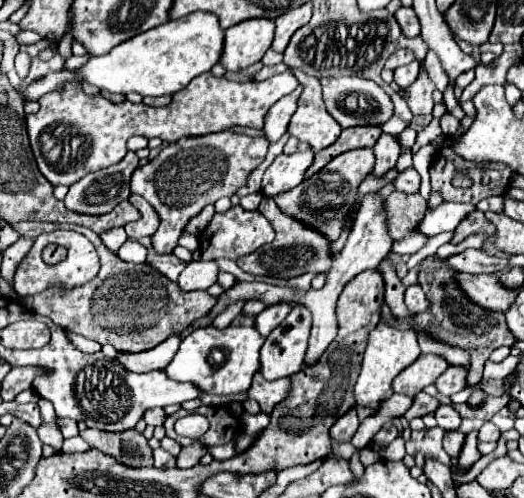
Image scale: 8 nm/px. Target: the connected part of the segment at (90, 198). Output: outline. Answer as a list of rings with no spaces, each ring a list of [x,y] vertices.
[[[128,152],[122,162],[92,172],[70,186],[64,202],[80,214],[106,214],[130,196],[130,176],[138,168],[138,156]]]

